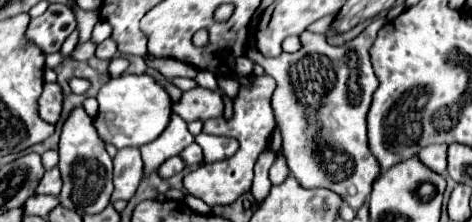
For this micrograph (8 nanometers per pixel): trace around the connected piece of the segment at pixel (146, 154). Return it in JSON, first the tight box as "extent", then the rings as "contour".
{"extent":[141,115,193,175],"contour":[[[171,115],[171,123],[155,139],[153,143],[147,143],[141,147],[141,157],[145,165],[145,175],[151,175],[163,161],[167,161],[173,155],[179,155],[185,147],[193,143],[193,135],[187,129],[187,123],[179,115]]]}

